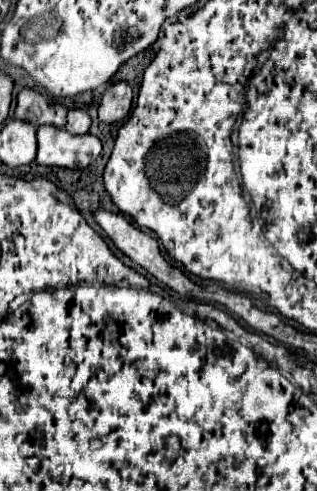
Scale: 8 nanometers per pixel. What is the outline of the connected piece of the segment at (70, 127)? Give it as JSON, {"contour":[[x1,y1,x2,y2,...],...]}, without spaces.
{"contour":[[74,109,74,111,68,111,68,123,66,123,66,131,72,133,72,135,86,135,88,129,90,129,90,117,88,113,80,111,80,109]]}

